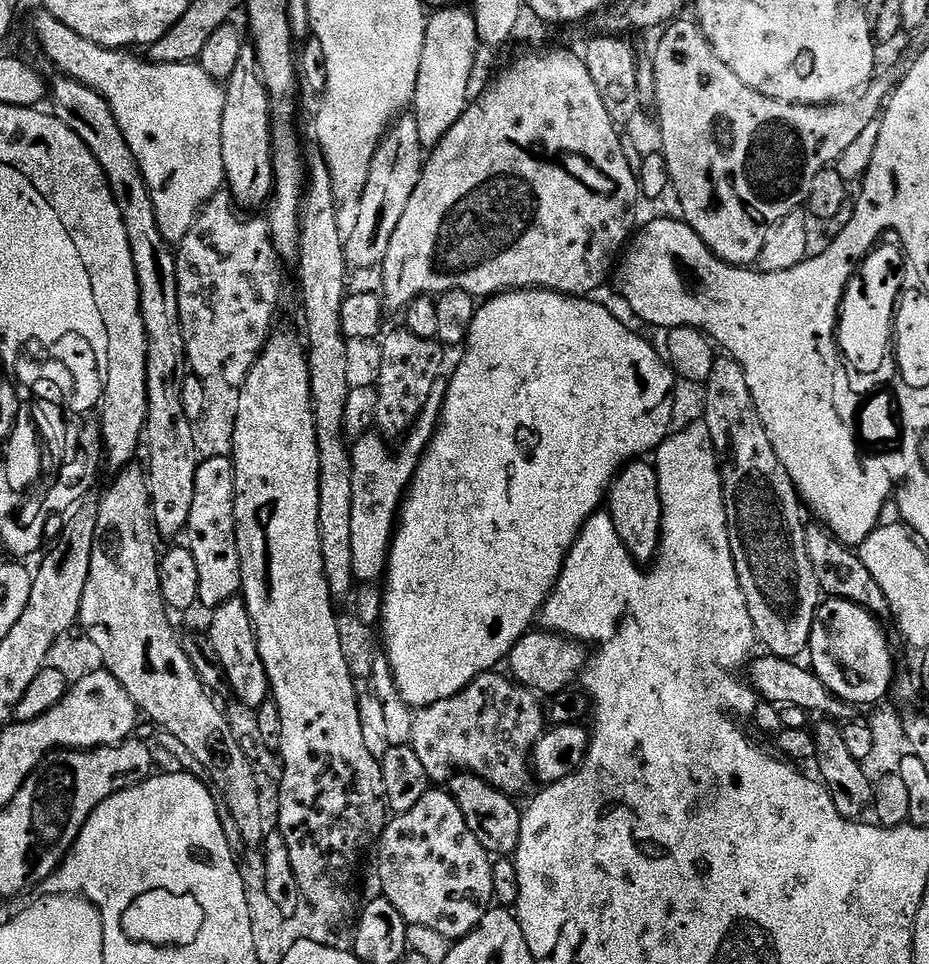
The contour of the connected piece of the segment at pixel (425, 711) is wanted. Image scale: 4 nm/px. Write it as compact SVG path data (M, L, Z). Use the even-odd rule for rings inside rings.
M493 670L483 672L477 680L472 681L456 696L446 698L437 704L431 704L428 708L421 708L412 717L412 738L410 747L414 750L414 754L418 754L419 760L422 761L422 767L426 769L429 781L436 786L444 786L449 783L453 776L457 773L472 773L480 779L484 779L490 787L497 788L500 792L511 798L518 797L520 791L528 784L528 776L530 780L530 765L532 763L532 751L536 748L536 743L540 741L540 737L546 731L546 723L544 724L544 708L540 705L541 697L533 692L531 688L525 688L523 684L517 684L515 680L507 675L499 676L499 671Z

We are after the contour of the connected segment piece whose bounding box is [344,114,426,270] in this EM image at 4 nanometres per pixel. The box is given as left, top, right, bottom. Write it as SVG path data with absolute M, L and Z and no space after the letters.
M405 114L388 129L374 154L370 178L355 209L356 221L352 224L352 233L347 233L344 245L349 269L379 269L383 265L386 250L390 250L390 238L394 238L394 230L398 230L398 222L402 222L402 214L406 214L406 206L424 173L425 159L426 149L416 117Z

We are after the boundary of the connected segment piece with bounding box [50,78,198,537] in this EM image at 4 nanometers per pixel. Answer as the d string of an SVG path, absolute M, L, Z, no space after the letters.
M59 78L60 80L51 81L50 84L50 105L51 111L57 116L60 121L66 126L70 126L70 130L74 130L74 134L78 134L78 138L82 138L82 142L86 142L86 146L94 154L94 158L98 158L98 162L102 166L102 170L108 179L110 190L114 194L114 202L118 206L118 210L122 214L122 222L126 226L126 238L130 238L130 250L134 258L134 266L136 267L136 277L138 278L138 286L140 287L140 309L146 326L146 334L148 335L148 422L146 425L146 452L148 448L148 464L146 463L146 475L148 478L148 493L152 495L152 523L155 531L161 537L181 535L182 530L187 529L188 519L190 518L190 506L194 506L194 478L196 477L196 465L198 463L198 453L196 443L194 442L194 434L196 429L193 421L188 420L182 404L182 371L180 367L185 367L186 353L184 351L184 331L182 330L182 318L180 317L180 299L178 298L178 274L176 273L176 253L173 245L169 244L167 238L162 234L162 230L158 226L158 218L154 210L154 202L152 195L148 193L148 183L144 180L144 176L140 172L138 162L134 158L134 154L130 150L130 146L126 142L126 138L122 134L122 130L118 126L118 122L114 118L114 114L110 110L110 106L103 98L100 97L92 88L87 88L85 84L71 78Z

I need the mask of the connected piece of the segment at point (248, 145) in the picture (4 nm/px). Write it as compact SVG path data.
M244 46L234 72L226 81L222 114L222 162L227 191L244 210L260 210L269 203L272 182L272 99L260 77L256 50Z

